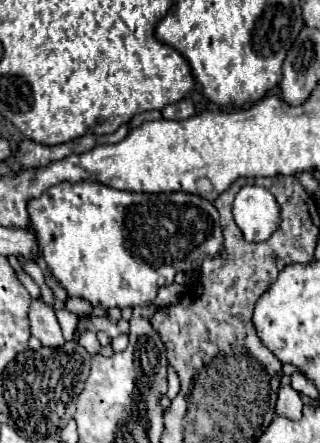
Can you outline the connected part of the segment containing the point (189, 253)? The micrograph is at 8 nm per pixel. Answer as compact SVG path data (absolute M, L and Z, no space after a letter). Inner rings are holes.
M60 182L60 184L54 184L52 188L48 188L42 196L38 198L32 198L28 202L28 216L30 216L30 228L34 230L36 234L36 240L38 240L38 248L42 250L44 254L44 260L52 272L52 276L56 278L56 282L66 290L68 296L74 296L74 298L82 298L82 300L88 300L90 304L100 304L104 308L134 308L134 306L144 306L144 304L150 304L154 302L158 290L162 286L168 286L176 272L194 272L202 260L206 256L214 256L218 252L222 252L222 228L220 228L220 216L218 216L218 210L214 208L212 202L204 200L202 196L196 196L196 194L188 194L188 192L168 192L168 194L142 194L142 192L126 192L126 190L116 190L116 188L110 188L106 184L100 184L100 182Z

